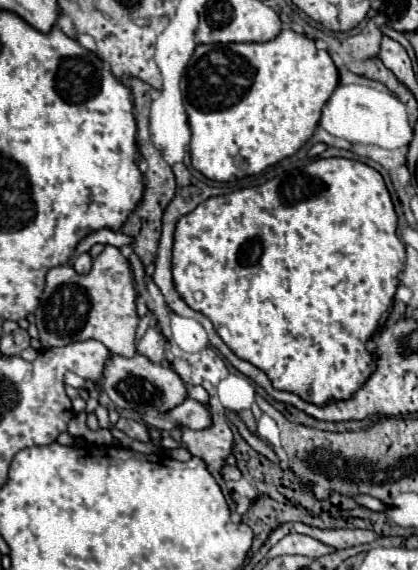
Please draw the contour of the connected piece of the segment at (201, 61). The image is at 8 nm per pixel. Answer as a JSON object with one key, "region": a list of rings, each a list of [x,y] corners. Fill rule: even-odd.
{"region":[[[283,29],[267,43],[227,43],[227,45],[197,45],[189,67],[181,79],[183,103],[191,127],[191,161],[193,167],[213,181],[235,181],[247,175],[257,175],[277,161],[293,155],[307,143],[319,123],[319,113],[331,93],[339,85],[339,71],[331,55],[317,49],[315,41]],[[235,159],[245,159],[247,167],[237,167]]]}

